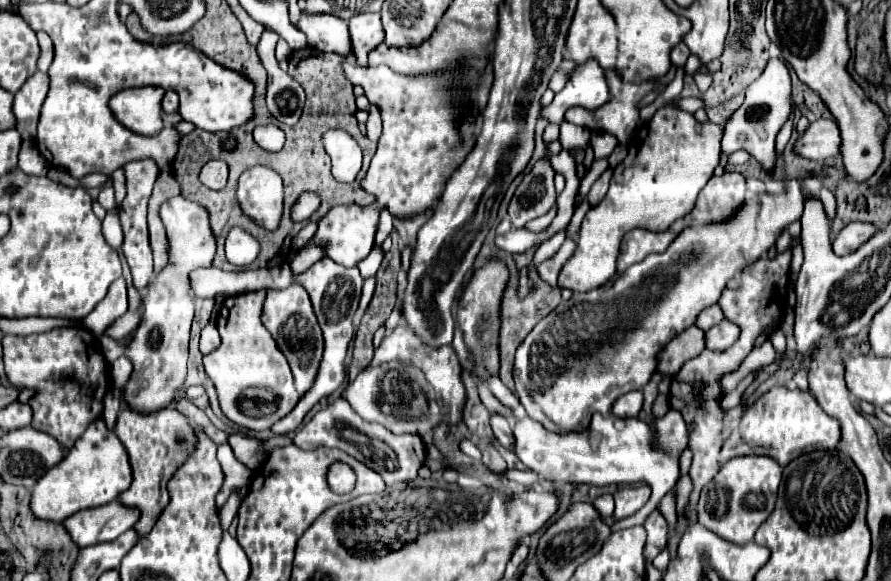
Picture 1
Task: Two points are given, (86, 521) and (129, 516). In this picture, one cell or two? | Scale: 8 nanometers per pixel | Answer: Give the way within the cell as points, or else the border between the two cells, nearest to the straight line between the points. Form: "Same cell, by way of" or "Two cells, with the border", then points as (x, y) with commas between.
Same cell, by way of (110, 513)

